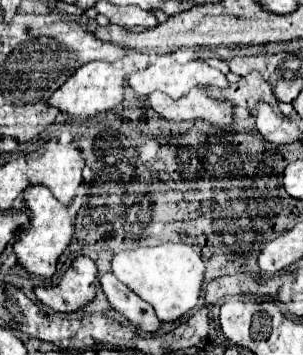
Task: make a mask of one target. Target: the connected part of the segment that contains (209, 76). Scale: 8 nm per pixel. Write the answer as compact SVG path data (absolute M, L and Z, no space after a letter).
M162 55L162 61L128 75L128 85L138 95L148 95L152 91L162 91L172 99L182 97L190 87L228 87L228 79L218 69L212 69L200 59L186 63L176 61L172 55Z

